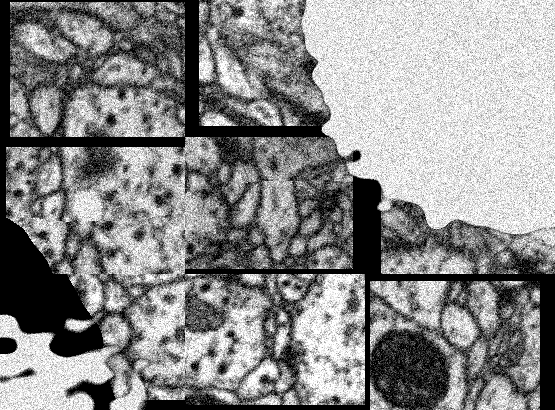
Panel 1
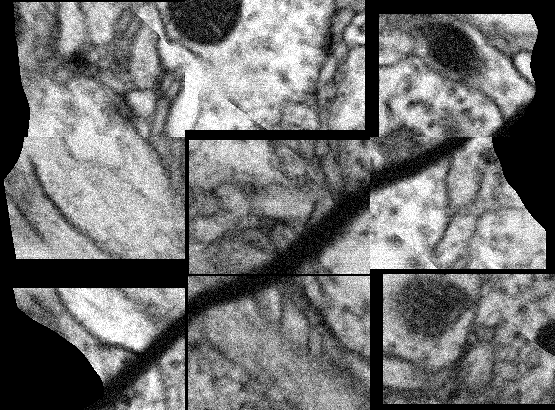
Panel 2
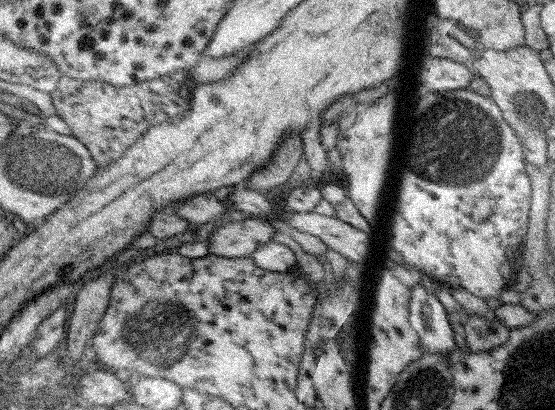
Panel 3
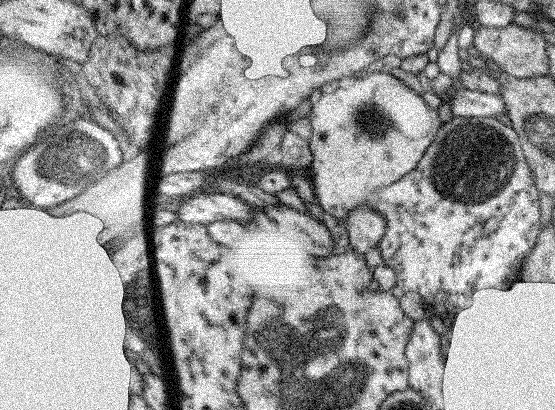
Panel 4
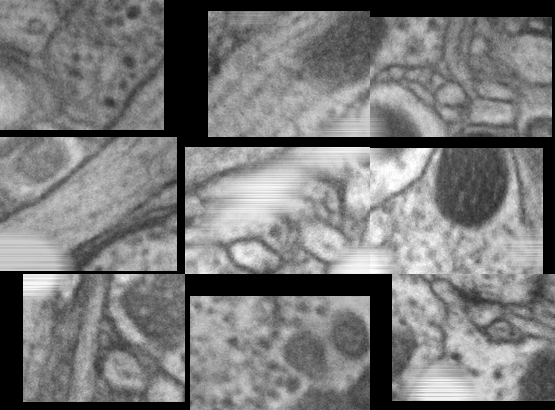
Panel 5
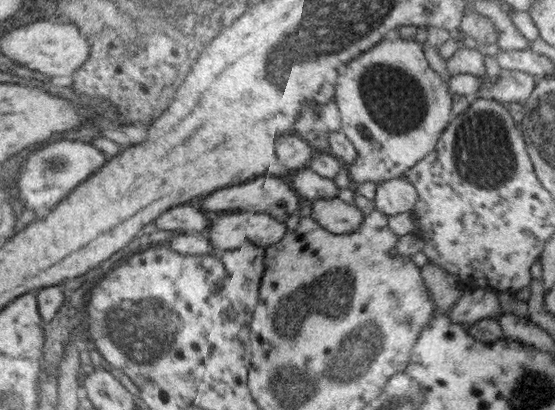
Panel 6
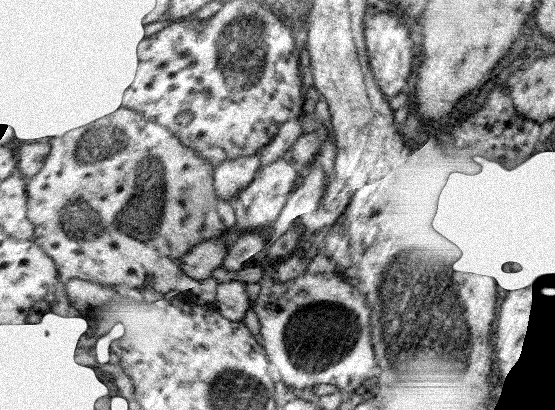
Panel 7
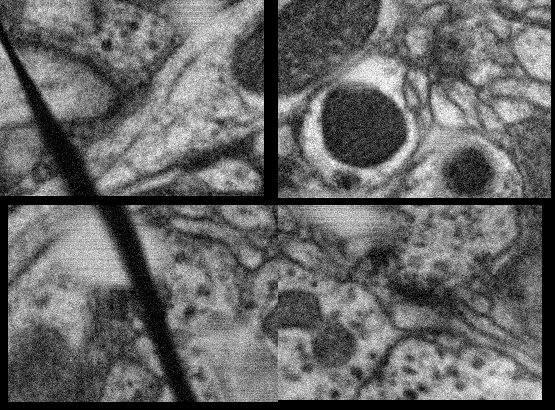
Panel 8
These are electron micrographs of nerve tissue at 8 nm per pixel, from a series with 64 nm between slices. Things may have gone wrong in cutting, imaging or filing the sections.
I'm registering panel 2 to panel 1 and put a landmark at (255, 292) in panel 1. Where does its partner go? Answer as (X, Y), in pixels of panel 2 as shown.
(350, 146)

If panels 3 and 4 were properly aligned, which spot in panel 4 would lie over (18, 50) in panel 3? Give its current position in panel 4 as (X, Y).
(56, 9)

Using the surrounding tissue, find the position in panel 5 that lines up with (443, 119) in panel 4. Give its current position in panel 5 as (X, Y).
(454, 128)

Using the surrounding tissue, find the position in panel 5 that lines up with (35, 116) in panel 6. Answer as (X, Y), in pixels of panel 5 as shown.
(14, 99)

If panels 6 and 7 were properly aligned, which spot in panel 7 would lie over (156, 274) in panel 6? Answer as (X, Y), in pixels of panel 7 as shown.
(277, 90)

